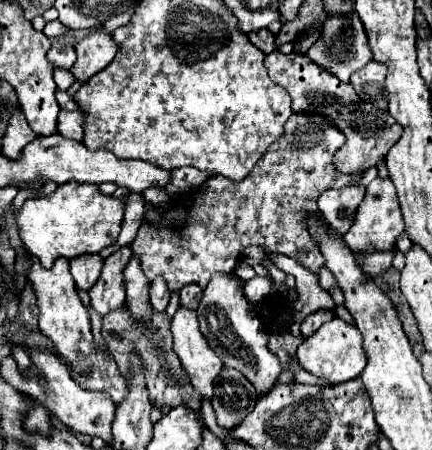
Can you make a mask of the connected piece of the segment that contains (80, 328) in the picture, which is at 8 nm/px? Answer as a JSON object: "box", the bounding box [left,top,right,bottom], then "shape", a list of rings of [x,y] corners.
{"box":[26,255,126,403],"shape":[[[28,255],[32,259],[32,265],[26,273],[28,283],[32,285],[40,309],[40,331],[54,343],[58,355],[70,365],[70,373],[74,381],[78,381],[82,387],[90,391],[104,391],[108,393],[114,403],[122,403],[126,399],[126,381],[122,379],[120,371],[116,369],[116,363],[112,363],[96,345],[92,333],[90,333],[90,319],[88,311],[84,309],[76,283],[70,275],[70,261],[66,257],[58,257],[50,269],[44,269],[38,259]]]}

